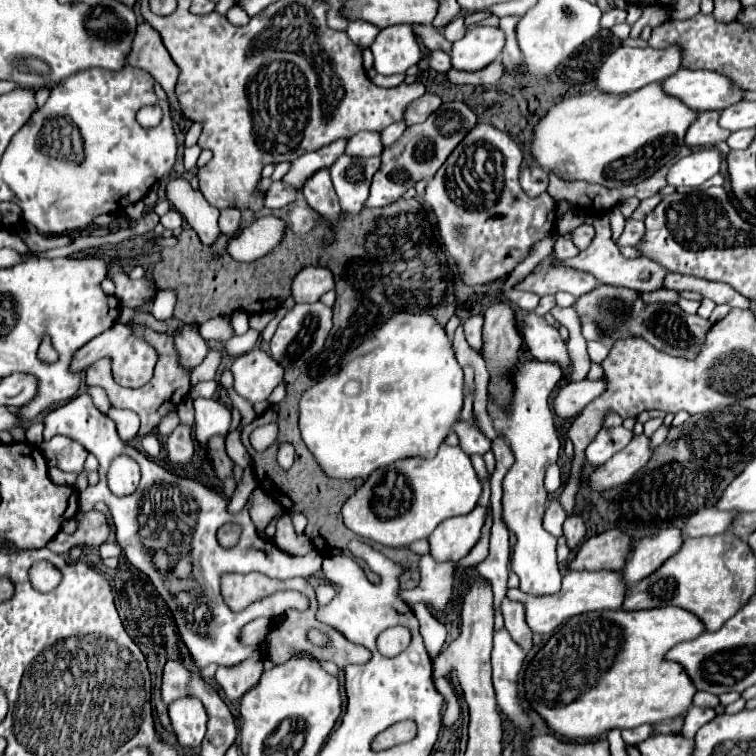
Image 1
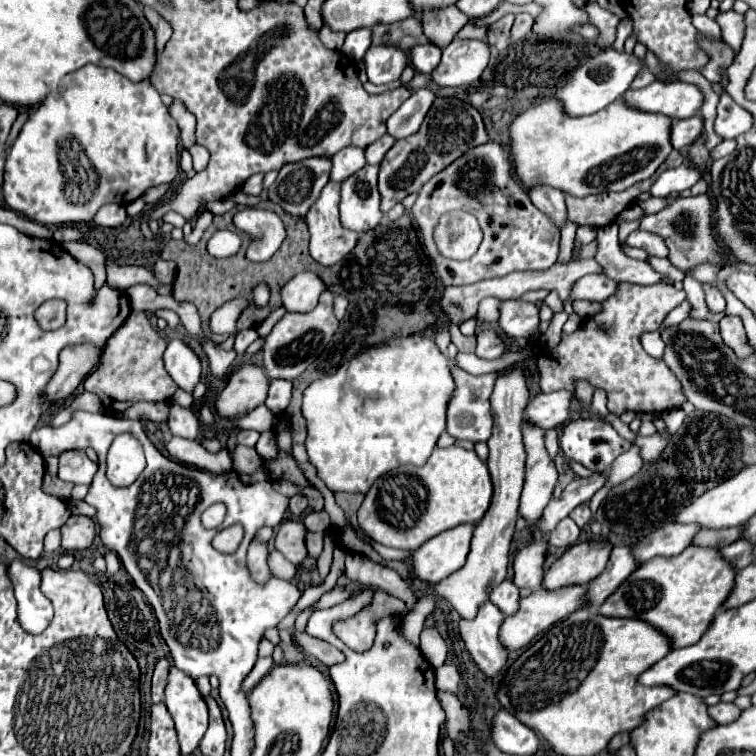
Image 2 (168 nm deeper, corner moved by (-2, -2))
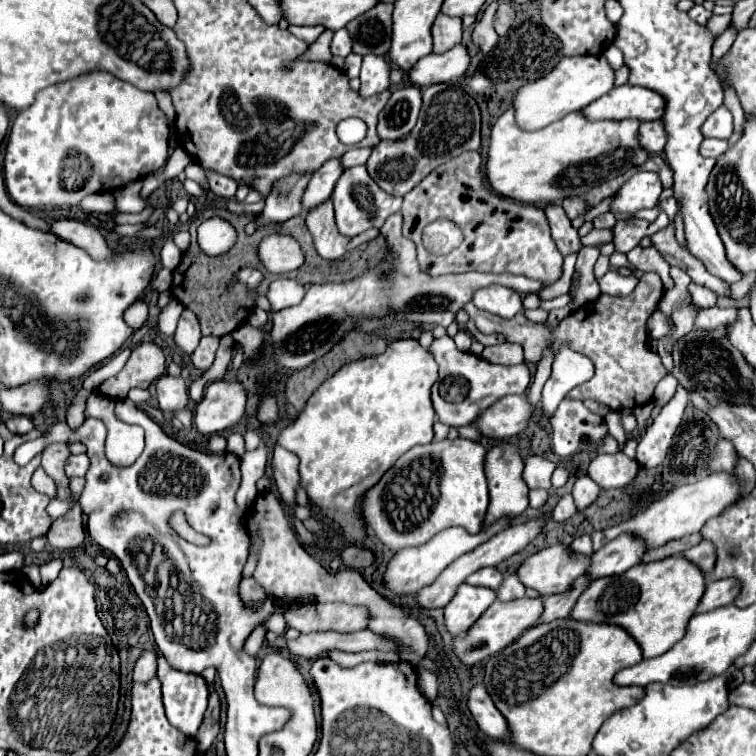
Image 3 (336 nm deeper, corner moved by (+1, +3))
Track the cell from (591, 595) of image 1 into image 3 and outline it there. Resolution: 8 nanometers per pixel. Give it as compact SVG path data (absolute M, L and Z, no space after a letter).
M522 597L522 599L510 601L510 603L494 601L492 607L488 607L488 611L484 611L484 615L480 615L480 619L464 635L452 639L452 653L464 665L474 665L478 661L484 661L486 657L492 657L498 651L502 651L504 647L508 647L510 643L514 643L526 629L534 627L540 613L542 613L542 599Z

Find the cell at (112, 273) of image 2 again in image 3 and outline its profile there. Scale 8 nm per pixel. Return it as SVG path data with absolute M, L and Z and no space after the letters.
M58 219L50 225L50 229L56 237L86 249L86 253L96 261L108 259L110 255L110 247L106 245L100 231L88 223L82 223L76 219Z

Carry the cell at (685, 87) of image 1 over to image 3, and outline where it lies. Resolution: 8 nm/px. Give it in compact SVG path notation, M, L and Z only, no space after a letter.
M622 85L614 87L608 95L596 99L580 111L586 119L638 119L638 121L656 121L664 113L664 99L652 89Z

